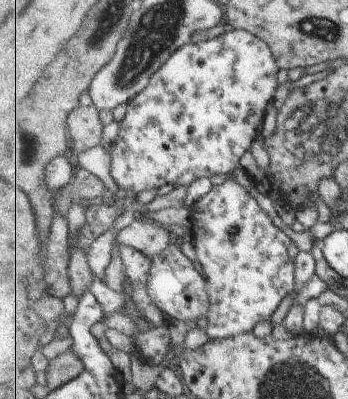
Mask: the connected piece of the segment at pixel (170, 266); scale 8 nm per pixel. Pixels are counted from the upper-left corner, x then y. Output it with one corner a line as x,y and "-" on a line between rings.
174,240
159,256
152,259
152,272
148,276
147,294
153,304
161,309
171,320
196,320
207,316
210,307
210,296
207,293
209,284
202,269
183,254
180,243

